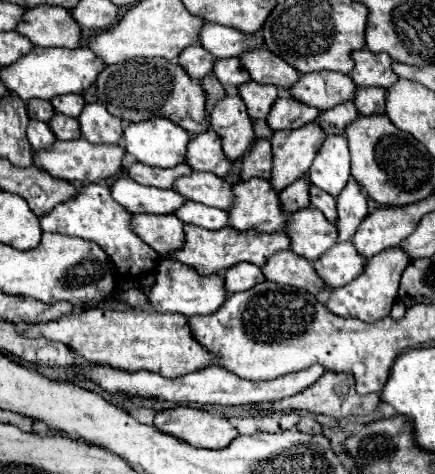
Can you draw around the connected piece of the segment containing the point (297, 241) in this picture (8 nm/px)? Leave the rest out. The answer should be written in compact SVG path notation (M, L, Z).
M304 208L292 214L286 232L292 238L292 250L310 262L316 262L328 248L338 244L336 226L324 220L324 214L316 212L316 208Z

